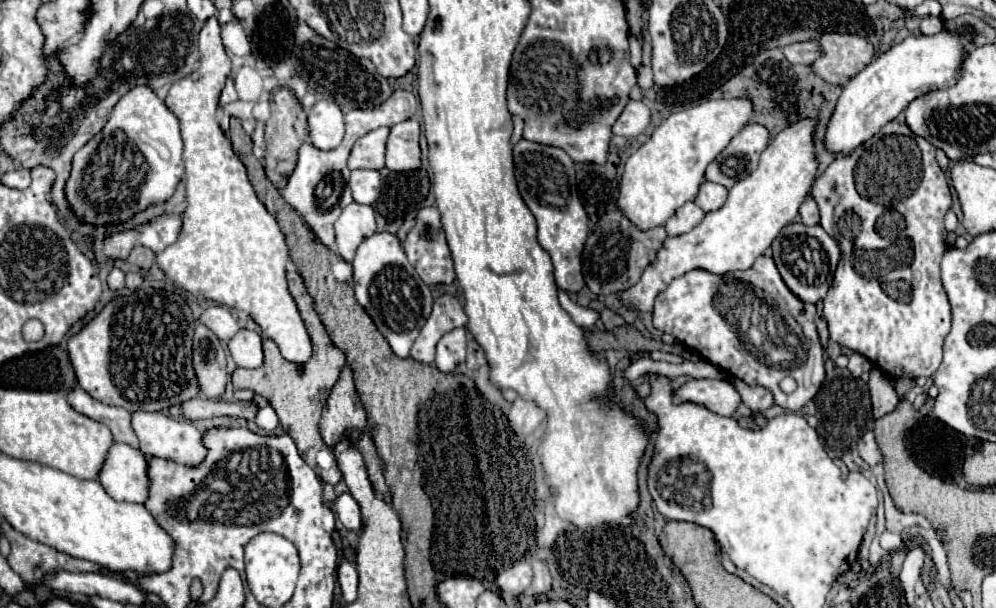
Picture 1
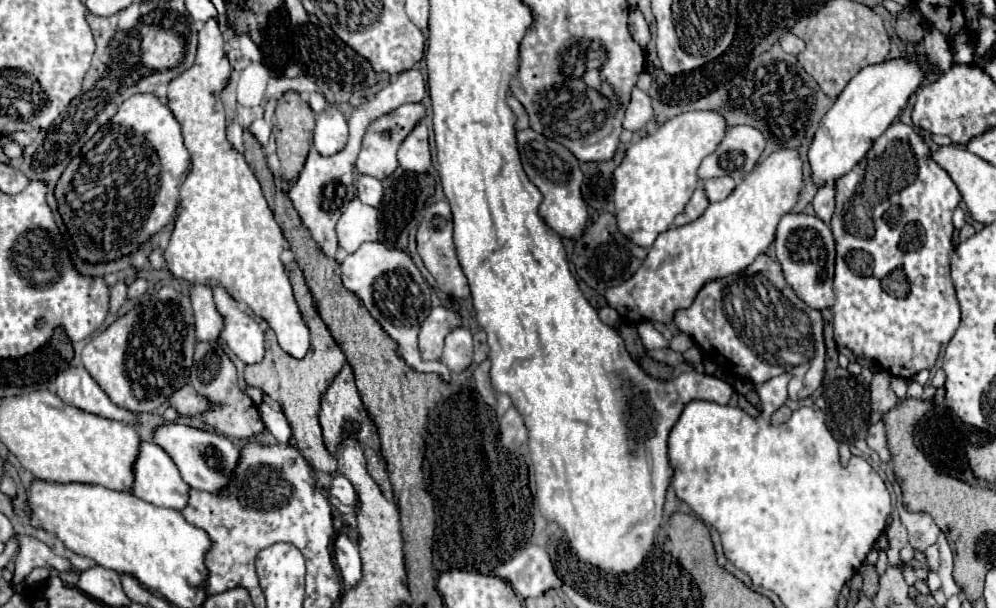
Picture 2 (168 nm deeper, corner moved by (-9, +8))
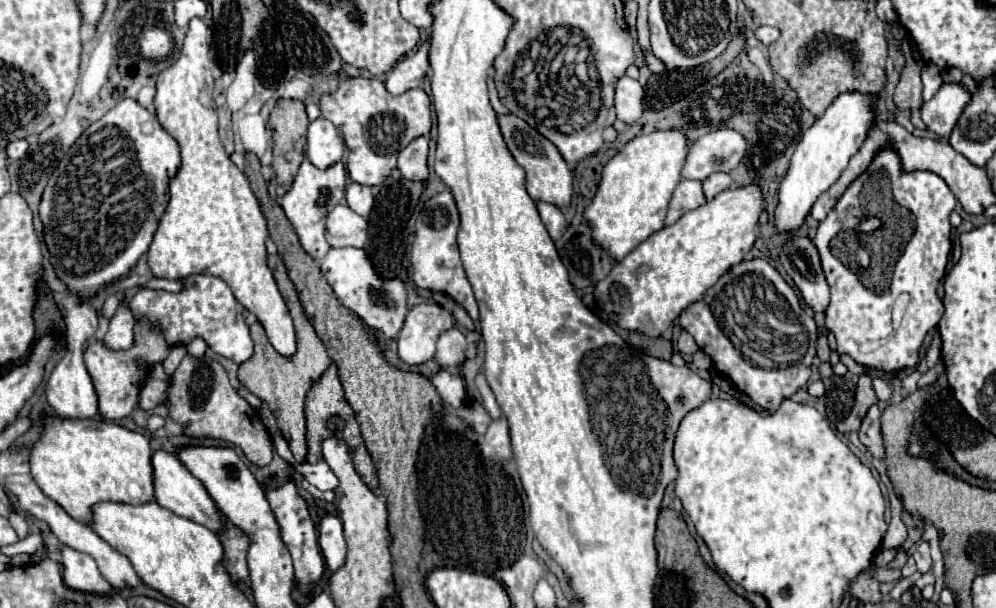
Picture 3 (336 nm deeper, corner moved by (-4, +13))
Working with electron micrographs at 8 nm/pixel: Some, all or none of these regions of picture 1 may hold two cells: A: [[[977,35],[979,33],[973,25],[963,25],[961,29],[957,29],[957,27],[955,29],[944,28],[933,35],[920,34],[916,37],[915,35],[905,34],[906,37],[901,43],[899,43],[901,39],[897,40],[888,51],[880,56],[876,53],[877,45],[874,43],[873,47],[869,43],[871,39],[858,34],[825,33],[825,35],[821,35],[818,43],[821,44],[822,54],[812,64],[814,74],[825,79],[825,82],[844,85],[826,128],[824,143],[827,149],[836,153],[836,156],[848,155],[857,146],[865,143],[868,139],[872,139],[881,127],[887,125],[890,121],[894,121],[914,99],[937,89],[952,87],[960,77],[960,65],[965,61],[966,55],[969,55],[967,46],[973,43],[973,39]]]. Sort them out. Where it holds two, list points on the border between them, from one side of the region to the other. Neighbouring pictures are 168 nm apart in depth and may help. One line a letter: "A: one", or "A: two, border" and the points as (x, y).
A: two, border (876, 54), (860, 70), (844, 85)

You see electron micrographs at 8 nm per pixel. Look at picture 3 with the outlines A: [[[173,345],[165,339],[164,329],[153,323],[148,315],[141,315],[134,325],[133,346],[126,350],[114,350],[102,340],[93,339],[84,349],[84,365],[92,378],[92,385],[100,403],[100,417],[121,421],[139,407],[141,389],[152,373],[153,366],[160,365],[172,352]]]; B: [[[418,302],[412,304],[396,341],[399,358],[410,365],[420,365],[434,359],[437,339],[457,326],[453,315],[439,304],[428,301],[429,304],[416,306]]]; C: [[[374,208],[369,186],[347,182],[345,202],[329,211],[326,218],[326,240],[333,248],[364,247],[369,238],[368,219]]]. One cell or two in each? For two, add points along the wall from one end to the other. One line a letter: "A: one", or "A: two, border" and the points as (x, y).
A: one
B: one
C: two, border (345, 201), (352, 209), (366, 218)

